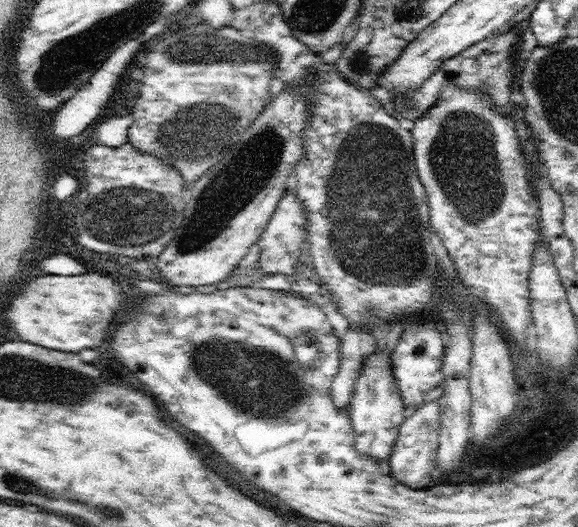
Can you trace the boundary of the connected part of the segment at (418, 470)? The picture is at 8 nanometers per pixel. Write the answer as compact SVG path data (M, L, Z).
M419 404L417 410L405 418L405 422L399 426L399 436L395 440L395 446L389 454L389 472L391 476L407 488L423 490L431 486L431 470L437 466L437 448L439 448L439 404Z

